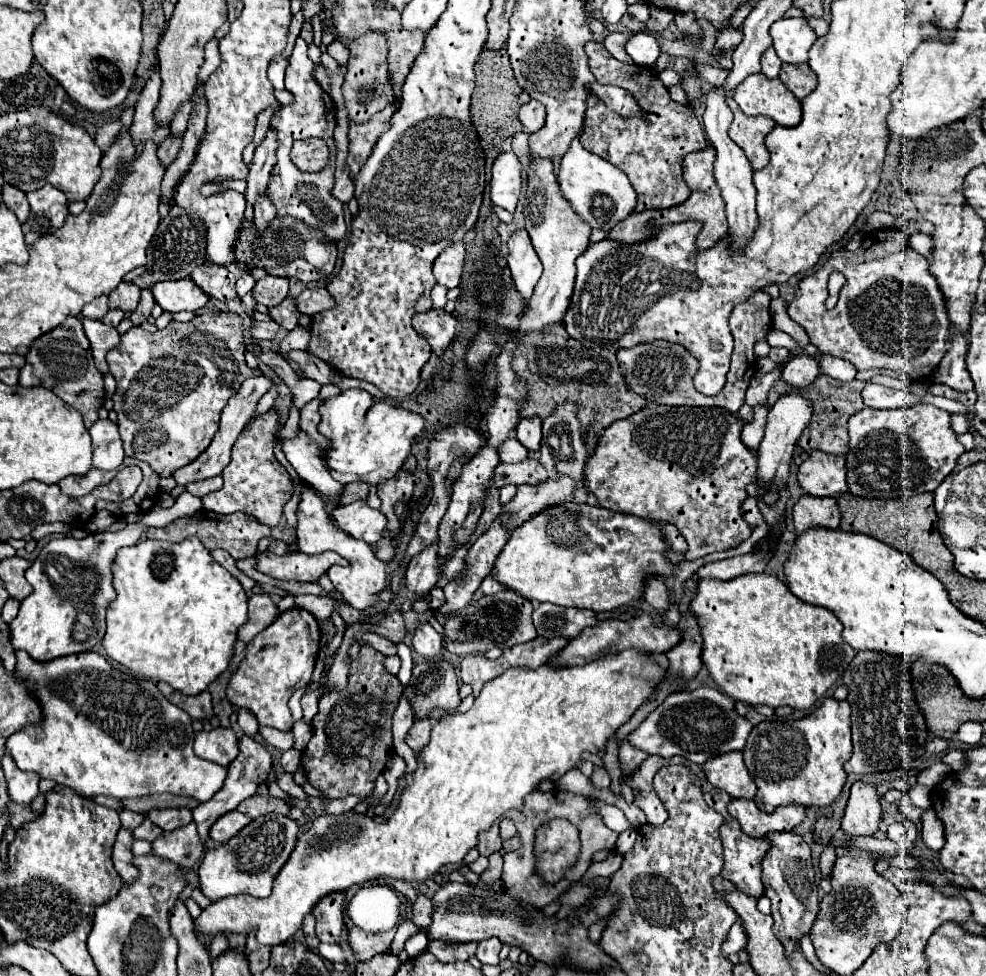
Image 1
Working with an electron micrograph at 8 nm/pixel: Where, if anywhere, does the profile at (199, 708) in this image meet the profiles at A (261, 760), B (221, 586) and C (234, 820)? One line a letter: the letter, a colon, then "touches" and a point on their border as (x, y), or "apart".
A: apart
B: touches (179, 690)
C: apart

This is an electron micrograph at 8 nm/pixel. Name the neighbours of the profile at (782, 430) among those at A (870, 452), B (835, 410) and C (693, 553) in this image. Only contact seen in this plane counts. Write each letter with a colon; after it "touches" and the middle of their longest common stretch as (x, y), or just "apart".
A: apart
B: touches (810, 417)
C: touches (757, 469)

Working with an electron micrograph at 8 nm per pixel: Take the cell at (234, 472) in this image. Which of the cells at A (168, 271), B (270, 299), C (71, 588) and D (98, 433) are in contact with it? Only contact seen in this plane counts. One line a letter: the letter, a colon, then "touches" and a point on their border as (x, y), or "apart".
A: apart
B: apart
C: touches (202, 504)
D: apart

